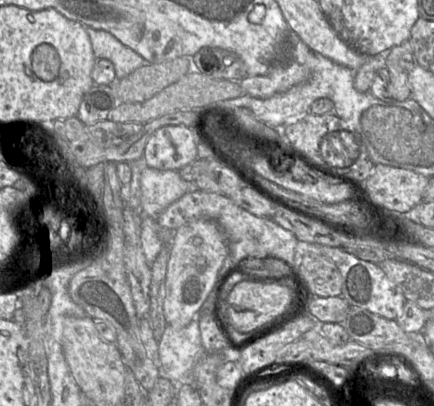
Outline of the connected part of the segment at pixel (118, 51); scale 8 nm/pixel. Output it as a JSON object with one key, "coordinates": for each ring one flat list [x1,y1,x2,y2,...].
{"coordinates":[[86,27,96,59,110,60,115,68,115,76,121,80,148,62,131,48,122,44,114,35]]}

